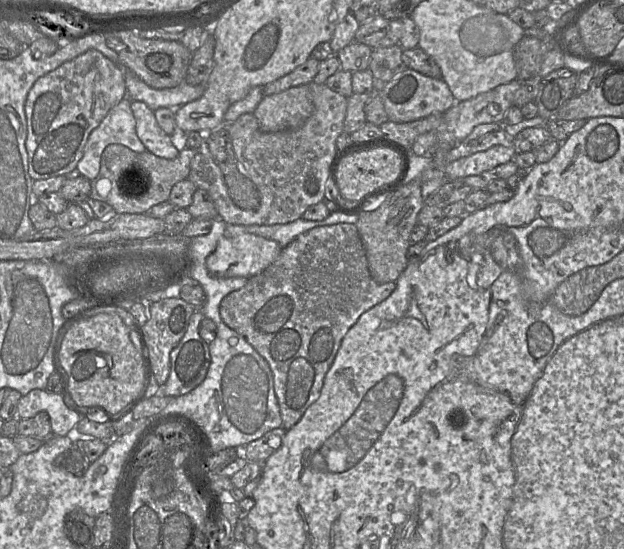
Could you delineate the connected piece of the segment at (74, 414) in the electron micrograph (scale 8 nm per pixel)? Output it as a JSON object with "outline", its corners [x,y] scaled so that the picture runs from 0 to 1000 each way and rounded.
{"outline":[[[53,709],[34,723],[27,741],[27,760],[45,763],[71,749],[80,760],[88,794],[106,794],[109,787],[133,761],[131,754],[146,741],[111,743],[99,716],[82,716],[74,709]]]}

